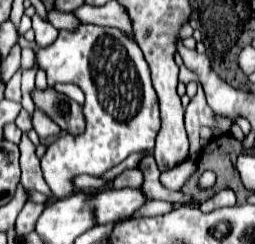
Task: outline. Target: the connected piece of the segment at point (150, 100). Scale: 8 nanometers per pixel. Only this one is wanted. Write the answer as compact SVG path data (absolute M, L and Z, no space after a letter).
M81 24L75 32L61 30L57 40L49 44L47 48L37 50L37 66L45 70L47 74L47 84L65 84L73 82L85 92L85 124L87 130L81 136L67 136L57 140L47 148L47 152L41 158L41 170L43 178L53 194L53 198L67 198L73 194L73 178L79 174L89 174L89 176L103 176L109 168L117 166L123 162L129 154L133 152L143 152L151 150L155 146L155 136L161 128L161 118L159 118L159 104L157 104L157 94L151 84L149 76L149 66L143 58L141 48L127 38L121 30L117 28L103 28L95 24Z

